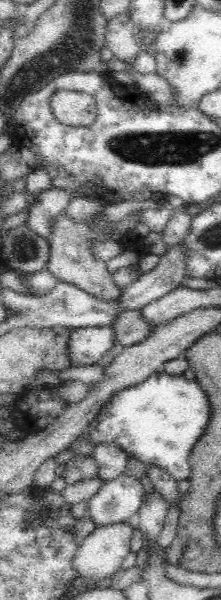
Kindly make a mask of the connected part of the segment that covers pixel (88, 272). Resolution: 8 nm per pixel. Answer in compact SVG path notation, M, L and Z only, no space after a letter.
M65 212L58 215L52 225L50 240L50 257L46 268L58 281L77 286L78 289L90 293L99 299L115 301L121 297L122 290L115 285L111 273L109 273L107 263L101 259L95 259L91 253L91 241L93 239L104 239L103 234L93 232L89 226L83 222L75 222L65 216Z

